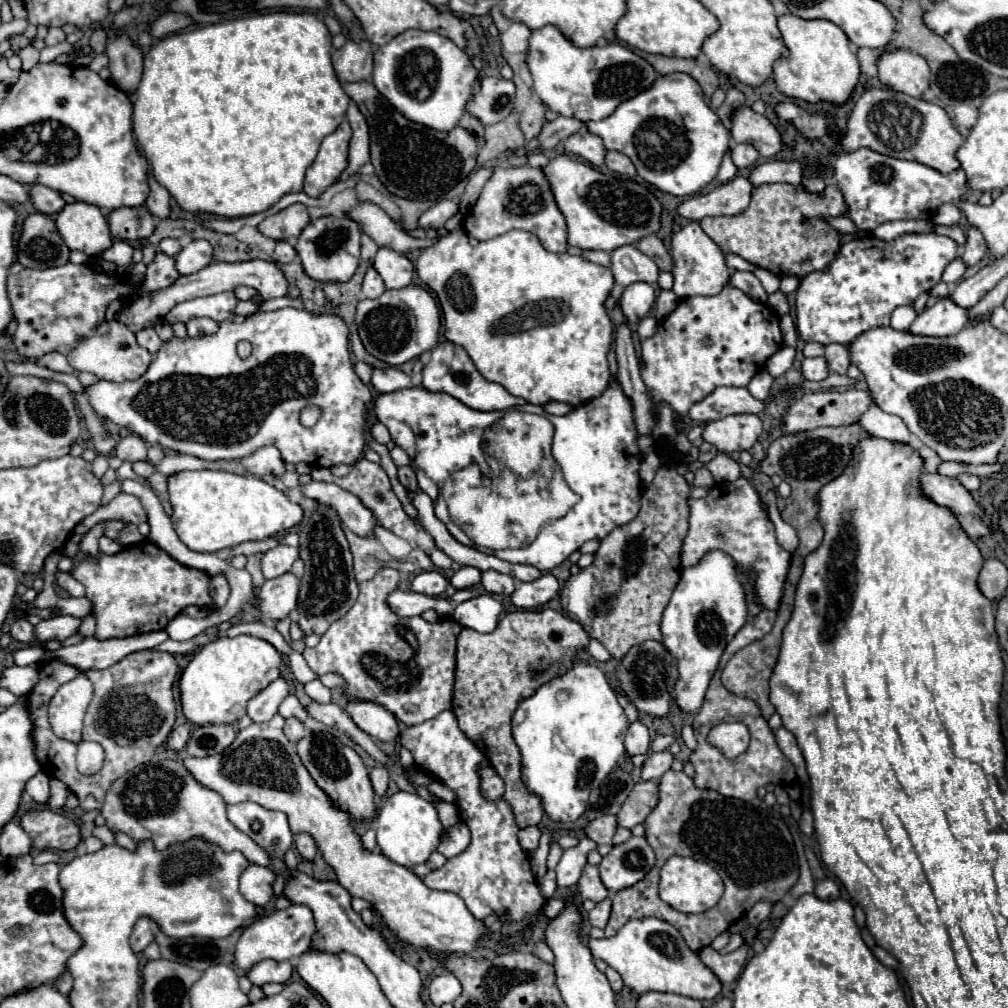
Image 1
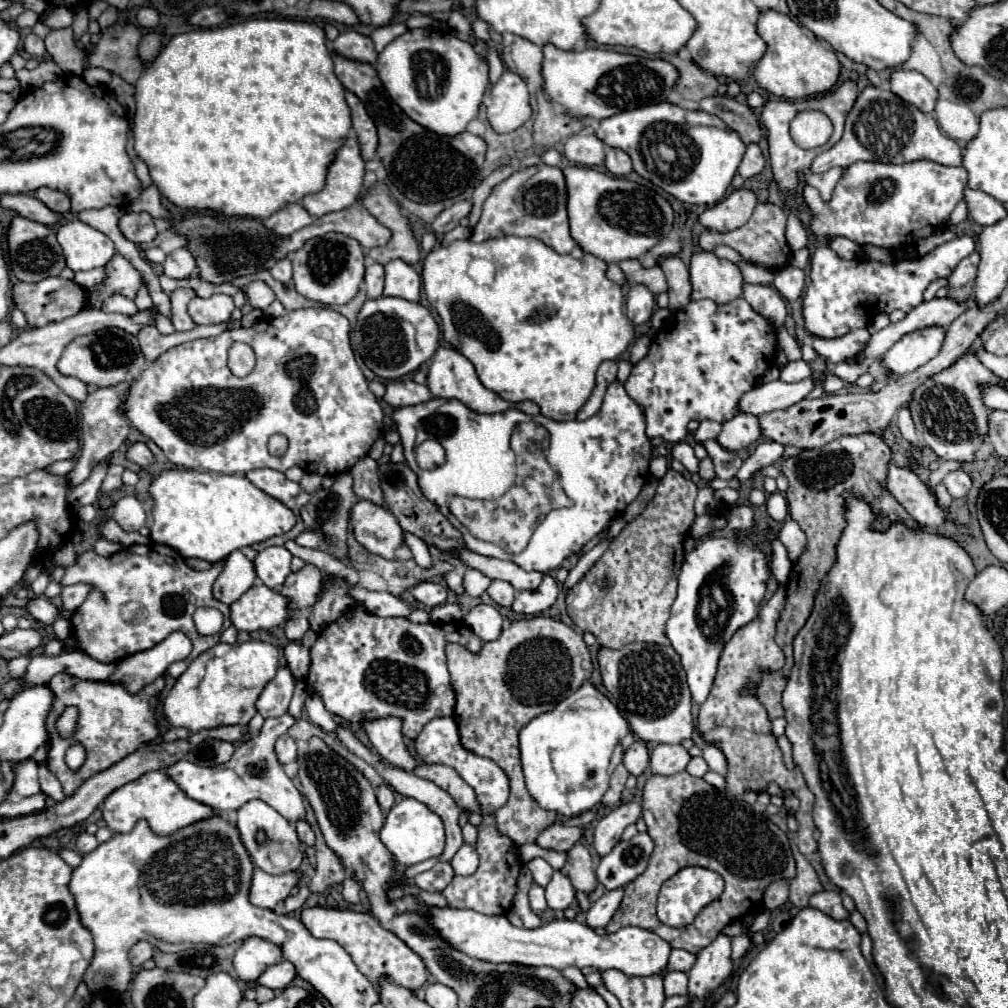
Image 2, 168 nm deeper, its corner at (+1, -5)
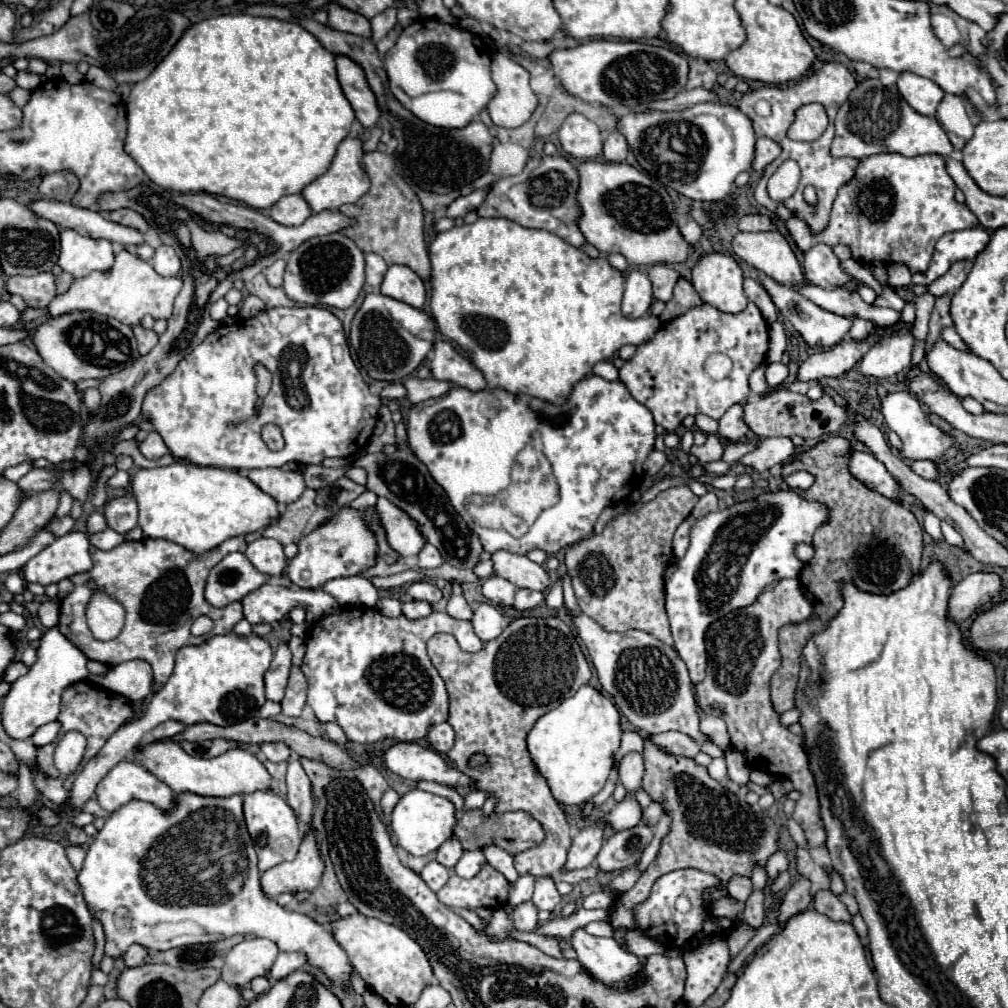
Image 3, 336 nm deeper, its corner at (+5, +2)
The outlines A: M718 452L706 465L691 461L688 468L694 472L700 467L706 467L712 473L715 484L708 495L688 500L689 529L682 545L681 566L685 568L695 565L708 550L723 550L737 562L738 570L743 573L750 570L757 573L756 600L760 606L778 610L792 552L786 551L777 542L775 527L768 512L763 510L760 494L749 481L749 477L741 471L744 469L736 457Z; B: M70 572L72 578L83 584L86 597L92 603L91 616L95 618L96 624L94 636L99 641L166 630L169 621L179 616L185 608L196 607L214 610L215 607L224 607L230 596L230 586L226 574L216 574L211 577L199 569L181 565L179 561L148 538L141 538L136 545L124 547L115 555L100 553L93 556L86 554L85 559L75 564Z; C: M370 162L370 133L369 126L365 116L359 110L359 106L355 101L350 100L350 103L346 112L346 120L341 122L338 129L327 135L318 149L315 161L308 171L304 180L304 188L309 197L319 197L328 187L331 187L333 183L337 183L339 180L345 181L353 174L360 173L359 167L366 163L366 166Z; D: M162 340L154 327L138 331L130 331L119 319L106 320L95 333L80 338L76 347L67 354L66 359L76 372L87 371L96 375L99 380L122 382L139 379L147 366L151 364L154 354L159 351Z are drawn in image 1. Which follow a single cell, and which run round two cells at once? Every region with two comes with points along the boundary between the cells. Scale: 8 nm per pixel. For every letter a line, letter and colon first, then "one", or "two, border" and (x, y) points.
A: two, border (743, 475), (733, 481), (717, 482), (715, 484)
B: two, border (211, 577), (209, 593), (215, 606)
C: two, border (346, 120), (351, 129), (351, 136), (347, 152), (347, 165), (341, 173), (340, 179)
D: two, border (136, 334), (136, 341), (152, 355)

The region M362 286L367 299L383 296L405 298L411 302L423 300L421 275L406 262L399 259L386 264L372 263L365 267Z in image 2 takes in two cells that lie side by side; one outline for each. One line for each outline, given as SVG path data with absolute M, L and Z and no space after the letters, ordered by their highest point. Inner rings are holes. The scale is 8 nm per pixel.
M399 259L383 265L385 283L383 296L405 298L411 302L423 300L421 275L406 262Z
M372 263L365 267L365 276L362 286L365 287L367 299L380 298L383 295L385 273L383 264Z

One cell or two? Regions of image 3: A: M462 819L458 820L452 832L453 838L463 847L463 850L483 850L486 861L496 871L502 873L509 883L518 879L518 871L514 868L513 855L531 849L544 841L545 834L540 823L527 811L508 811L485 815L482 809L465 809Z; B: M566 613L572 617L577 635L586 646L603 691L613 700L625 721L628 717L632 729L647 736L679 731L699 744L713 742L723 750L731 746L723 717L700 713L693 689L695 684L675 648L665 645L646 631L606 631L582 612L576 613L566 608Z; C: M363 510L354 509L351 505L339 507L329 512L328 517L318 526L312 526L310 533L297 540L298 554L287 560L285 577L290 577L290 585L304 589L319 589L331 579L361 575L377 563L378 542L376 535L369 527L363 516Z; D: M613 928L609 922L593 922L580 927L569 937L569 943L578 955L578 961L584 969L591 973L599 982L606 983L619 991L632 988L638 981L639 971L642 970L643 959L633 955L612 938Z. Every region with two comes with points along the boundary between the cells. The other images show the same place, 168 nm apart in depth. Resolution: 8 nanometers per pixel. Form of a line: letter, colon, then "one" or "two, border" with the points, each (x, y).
A: two, border (483, 850), (486, 846), (493, 843), (512, 856)
B: two, border (700, 713), (699, 729), (711, 741)
C: one
D: two, border (583, 929), (594, 935), (611, 936)

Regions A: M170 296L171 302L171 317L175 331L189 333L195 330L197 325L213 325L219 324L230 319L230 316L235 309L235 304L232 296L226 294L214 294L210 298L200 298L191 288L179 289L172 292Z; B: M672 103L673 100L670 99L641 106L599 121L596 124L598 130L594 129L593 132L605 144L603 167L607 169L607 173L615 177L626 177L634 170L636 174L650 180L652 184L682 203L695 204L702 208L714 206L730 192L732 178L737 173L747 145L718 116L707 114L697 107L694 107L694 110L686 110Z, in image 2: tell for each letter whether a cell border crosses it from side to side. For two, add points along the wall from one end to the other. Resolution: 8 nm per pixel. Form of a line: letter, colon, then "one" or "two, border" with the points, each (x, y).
A: two, border (196, 295), (188, 303), (187, 310), (188, 315), (197, 324)
B: two, border (605, 147), (611, 146), (622, 149), (628, 155), (633, 169)

